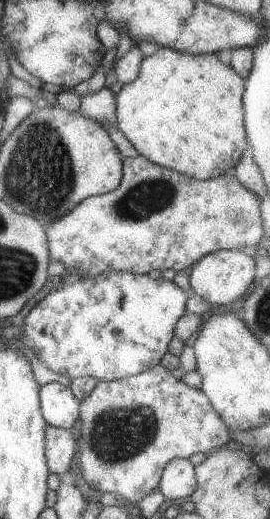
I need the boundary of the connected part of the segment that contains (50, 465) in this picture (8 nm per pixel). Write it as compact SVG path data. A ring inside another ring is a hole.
M47 425L44 435L45 462L49 473L65 476L77 447L71 429Z

